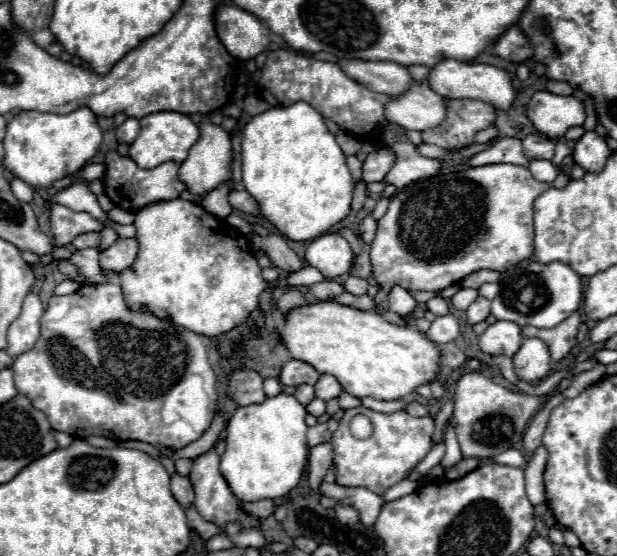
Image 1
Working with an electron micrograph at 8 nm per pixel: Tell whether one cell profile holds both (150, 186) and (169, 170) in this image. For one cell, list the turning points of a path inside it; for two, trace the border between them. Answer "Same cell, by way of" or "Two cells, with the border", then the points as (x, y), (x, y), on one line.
Same cell, by way of (158, 181)

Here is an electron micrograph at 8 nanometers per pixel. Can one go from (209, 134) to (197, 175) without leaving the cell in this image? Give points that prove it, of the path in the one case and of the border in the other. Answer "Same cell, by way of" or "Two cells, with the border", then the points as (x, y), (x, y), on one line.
Same cell, by way of (194, 154)

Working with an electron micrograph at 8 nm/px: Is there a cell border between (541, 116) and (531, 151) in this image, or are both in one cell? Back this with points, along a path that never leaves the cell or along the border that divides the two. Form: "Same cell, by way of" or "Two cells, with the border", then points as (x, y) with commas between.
Two cells, with the border (536, 132), (542, 133), (544, 136), (547, 136), (548, 138), (555, 140), (556, 142)

